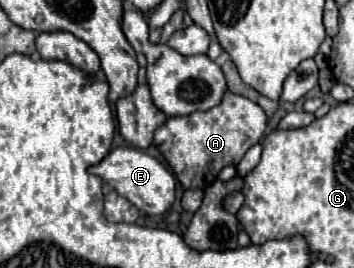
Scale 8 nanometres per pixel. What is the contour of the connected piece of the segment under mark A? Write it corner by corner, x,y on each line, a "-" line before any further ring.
226,91
222,103
208,111
186,117
170,117
154,135
154,145
162,151
184,189
210,185
224,165
236,165
242,155
260,141
266,129
264,111
246,97

